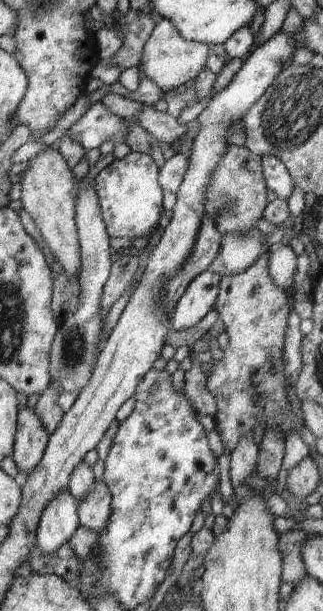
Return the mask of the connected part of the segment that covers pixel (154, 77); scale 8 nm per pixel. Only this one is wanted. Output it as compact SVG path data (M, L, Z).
M159 20L148 37L146 47L142 49L140 57L140 74L151 79L161 93L166 93L179 85L185 85L187 81L195 79L201 69L206 67L207 57L212 53L212 47L207 44L190 42L181 37L178 30L169 20Z

